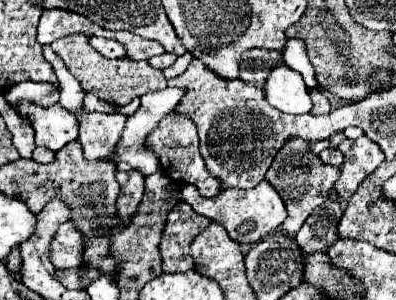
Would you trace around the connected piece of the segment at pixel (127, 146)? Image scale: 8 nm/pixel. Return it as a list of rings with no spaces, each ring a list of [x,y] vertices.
[[[163,89],[163,91],[153,91],[153,93],[145,93],[141,97],[141,105],[139,109],[127,117],[127,123],[125,123],[125,129],[121,133],[121,141],[118,142],[113,157],[109,159],[111,163],[115,163],[115,167],[119,171],[141,171],[145,177],[159,171],[161,165],[159,165],[159,159],[155,157],[155,153],[151,153],[151,149],[147,147],[147,137],[155,131],[155,125],[159,125],[159,121],[171,113],[175,109],[175,105],[179,103],[179,99],[183,97],[183,89]]]

